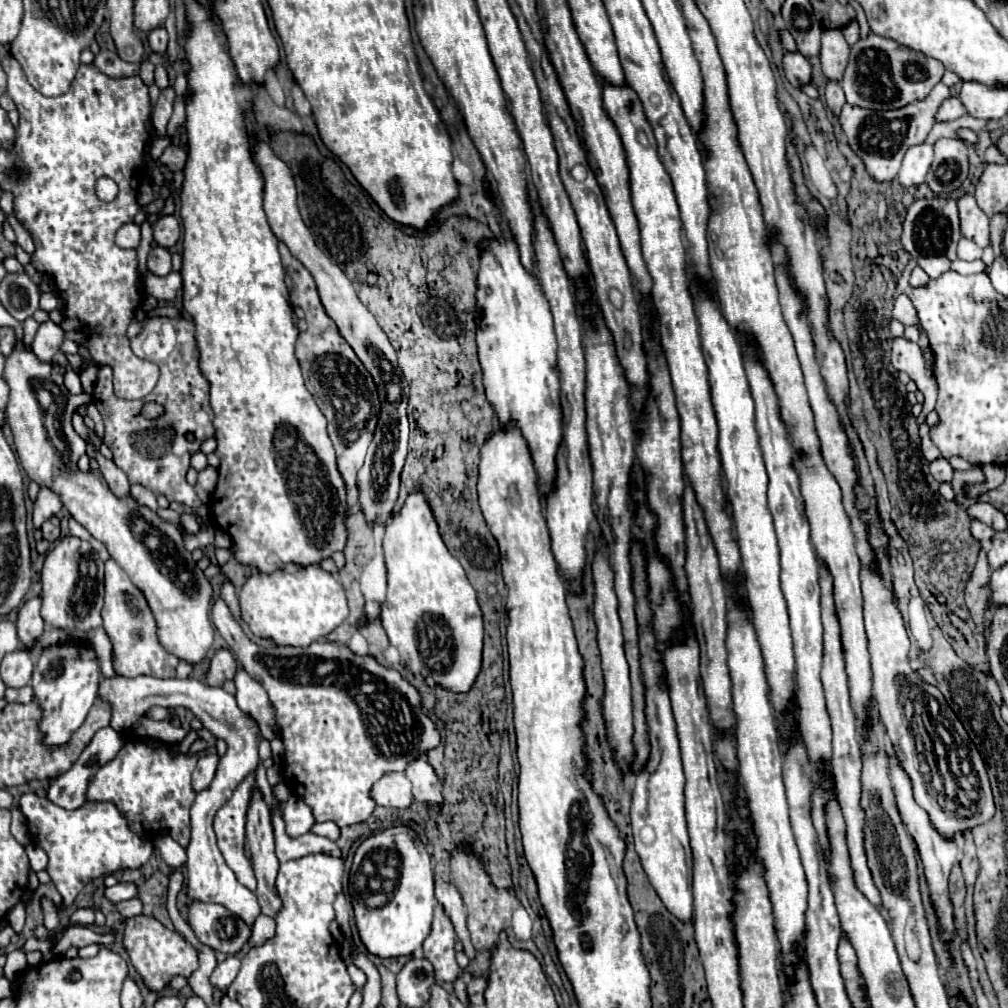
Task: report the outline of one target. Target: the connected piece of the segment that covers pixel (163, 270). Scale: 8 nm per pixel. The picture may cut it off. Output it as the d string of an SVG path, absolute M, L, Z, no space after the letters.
M154 247L148 253L148 271L154 275L168 275L172 271L172 257L170 251L164 247Z

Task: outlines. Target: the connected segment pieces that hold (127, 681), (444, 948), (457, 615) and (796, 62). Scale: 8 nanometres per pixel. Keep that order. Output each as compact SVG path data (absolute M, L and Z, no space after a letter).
M150 675L100 677L98 697L112 707L110 727L118 733L128 731L140 717L144 717L144 713L148 711L150 705L162 705L162 707L182 705L182 707L194 711L194 715L202 721L202 725L208 731L214 733L214 737L226 741L228 751L218 763L218 771L216 771L212 785L204 793L196 795L196 801L190 809L192 839L190 839L190 845L186 849L186 853L188 853L186 887L188 887L188 897L192 897L194 901L222 903L226 909L236 913L240 919L248 921L248 925L252 925L254 919L260 915L260 905L256 901L256 895L250 889L246 889L244 885L240 885L236 875L232 873L232 869L226 865L226 861L216 845L212 819L214 819L216 811L220 809L220 805L224 805L224 801L228 801L228 797L232 797L236 785L250 771L254 771L258 767L258 761L260 761L258 759L258 745L262 741L258 723L236 705L234 695L226 693L222 687L212 687L212 685L206 685L204 681L198 681L198 679L180 681L180 679L158 679L158 677L150 677Z
M438 905L434 909L432 931L424 941L424 957L432 963L434 977L438 983L454 983L462 975L462 969L456 963L454 943L456 933L452 921L444 915L442 907Z
M414 491L408 495L404 507L398 515L390 519L384 533L384 555L388 567L388 597L382 603L382 625L388 633L390 645L394 645L406 663L406 669L414 675L420 675L434 685L452 691L452 693L468 693L480 673L482 665L482 613L476 601L476 591L466 579L462 565L448 553L438 525L432 517L428 499L424 493Z
M784 53L784 73L786 73L786 79L794 85L794 87L800 87L804 83L810 83L812 81L812 67L808 63L808 59L802 55L802 53Z

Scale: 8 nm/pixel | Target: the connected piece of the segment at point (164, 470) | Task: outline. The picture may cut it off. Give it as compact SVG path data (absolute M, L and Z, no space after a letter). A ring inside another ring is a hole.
M154 317L148 321L146 329L132 339L132 351L144 357L142 343L152 331L160 331L162 323L170 323L176 329L178 343L172 353L160 363L160 379L154 391L140 401L126 401L112 391L112 369L108 365L98 369L98 383L94 385L94 405L104 419L104 441L114 453L114 463L128 475L130 483L140 483L152 493L164 495L168 501L180 501L184 505L202 505L194 487L186 481L186 471L190 467L190 457L200 451L200 445L214 437L216 429L212 425L214 411L210 407L210 383L200 371L200 351L196 343L196 329L190 319L166 319ZM146 401L156 401L166 407L166 415L156 421L148 421L140 415Z

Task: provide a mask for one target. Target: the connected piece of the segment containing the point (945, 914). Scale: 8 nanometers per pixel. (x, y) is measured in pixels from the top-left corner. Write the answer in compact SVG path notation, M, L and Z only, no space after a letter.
M896 755L890 757L890 779L892 779L892 785L894 785L898 809L900 809L902 821L906 825L906 831L916 841L918 853L920 853L922 863L924 863L924 873L926 873L926 879L928 879L930 895L932 895L932 901L934 901L934 907L936 907L936 913L938 913L938 919L940 919L940 925L942 925L942 937L952 939L954 937L954 917L952 917L952 903L950 903L950 897L948 897L948 875L950 875L950 869L952 869L954 861L958 861L958 845L956 845L954 839L948 839L942 833L938 833L938 829L930 823L928 813L914 801L912 781L910 781L908 773L902 769Z

